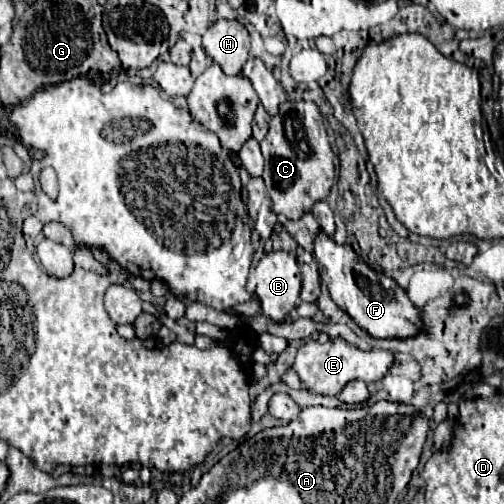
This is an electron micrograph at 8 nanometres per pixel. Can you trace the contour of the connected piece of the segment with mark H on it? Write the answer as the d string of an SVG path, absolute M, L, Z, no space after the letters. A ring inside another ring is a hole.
M221 19L205 31L203 47L225 75L239 75L249 57L249 33L239 21Z

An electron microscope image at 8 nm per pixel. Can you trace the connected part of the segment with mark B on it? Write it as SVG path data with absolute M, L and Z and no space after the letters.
M273 251L273 253L263 255L263 259L257 263L257 267L249 273L247 291L259 301L265 317L273 319L275 323L285 321L285 317L295 307L299 293L301 293L301 271L299 271L299 263L297 263L295 255L287 253L287 251Z

